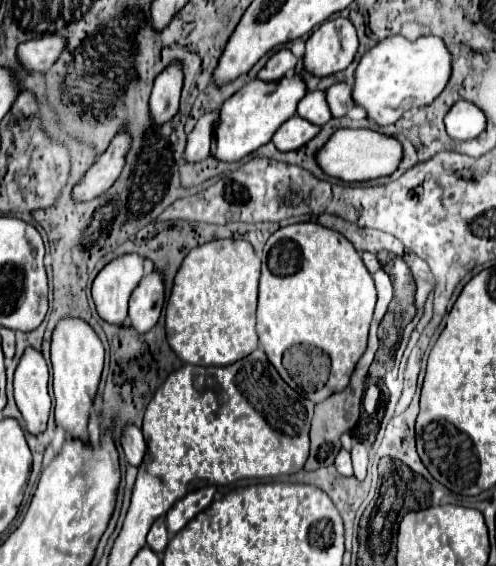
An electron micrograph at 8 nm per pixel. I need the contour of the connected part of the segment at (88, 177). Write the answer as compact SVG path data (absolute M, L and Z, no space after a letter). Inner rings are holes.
M121 132L117 138L113 138L111 146L97 158L97 162L87 170L87 174L75 184L73 200L77 202L95 200L109 186L113 186L125 164L127 148L129 148L129 136Z

